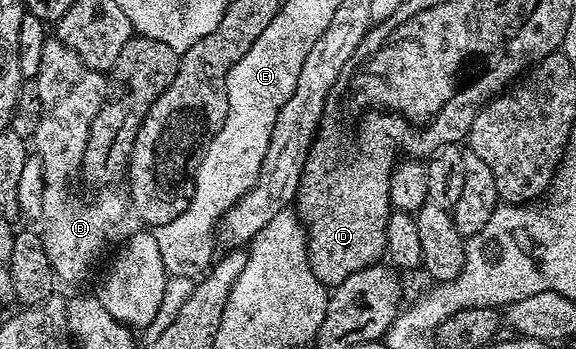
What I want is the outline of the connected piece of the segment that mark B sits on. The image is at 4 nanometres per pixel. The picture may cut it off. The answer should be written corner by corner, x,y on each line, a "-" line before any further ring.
46,39
43,62
35,77
41,99
41,117
31,144
37,147
34,148
35,154
43,166
43,239
47,258
51,258
53,275
58,281
83,279
96,266
97,260
104,261
114,245
126,235
125,215
130,215
131,205
124,191
105,190
102,196
94,200
84,200
73,189
73,183
79,180
91,122
111,96
105,79
106,73
88,68
83,58
79,58
79,54
75,54
75,50
71,50
63,41

